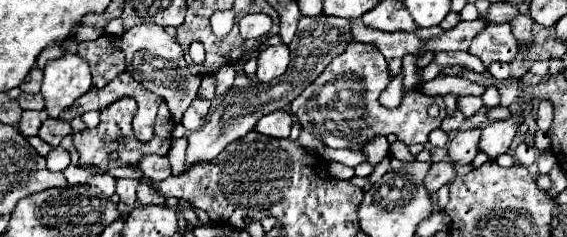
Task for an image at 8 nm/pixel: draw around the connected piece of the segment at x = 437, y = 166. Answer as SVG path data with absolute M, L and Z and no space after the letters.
M434 163L424 179L424 187L428 187L428 193L434 195L442 185L450 183L456 177L456 169L452 163Z

